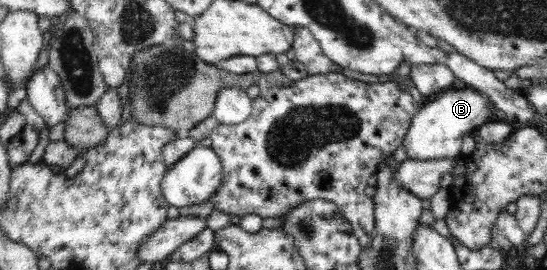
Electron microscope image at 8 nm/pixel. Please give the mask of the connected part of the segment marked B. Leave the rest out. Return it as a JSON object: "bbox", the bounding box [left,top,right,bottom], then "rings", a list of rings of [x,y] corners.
{"bbox":[403,83,497,160],"rings":[[[461,83],[445,90],[441,96],[427,105],[421,105],[419,113],[413,118],[411,127],[403,140],[408,156],[411,159],[429,160],[434,158],[455,157],[461,153],[461,140],[467,134],[473,134],[483,124],[495,119],[497,108],[494,108],[489,96],[477,88],[464,86]]]}

